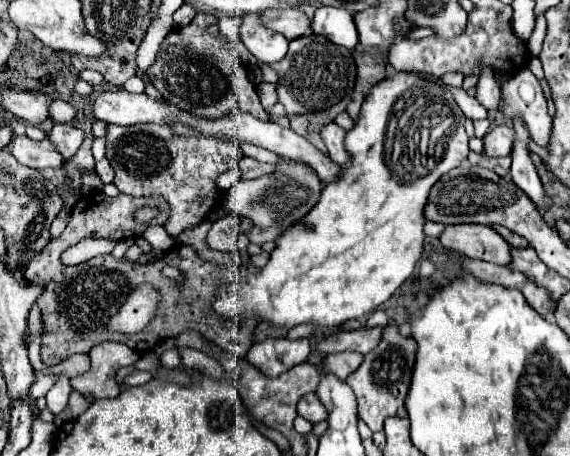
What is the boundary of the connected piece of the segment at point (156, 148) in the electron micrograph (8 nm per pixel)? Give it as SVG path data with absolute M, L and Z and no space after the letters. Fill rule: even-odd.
M108 124L106 158L116 172L114 184L120 192L132 196L160 194L168 200L170 220L164 228L172 238L176 238L184 230L198 226L214 208L222 204L222 194L214 180L218 174L238 166L242 150L232 142L216 138L176 138L168 124Z

